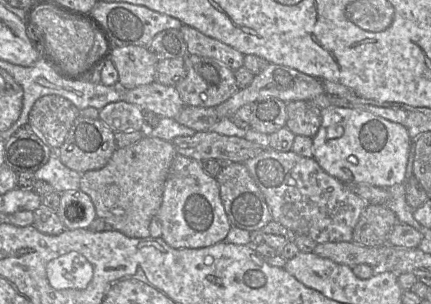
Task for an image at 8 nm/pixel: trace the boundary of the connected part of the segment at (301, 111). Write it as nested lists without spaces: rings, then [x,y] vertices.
[[[310,101],[286,102],[286,127],[295,135],[313,138],[321,125],[321,113]]]

